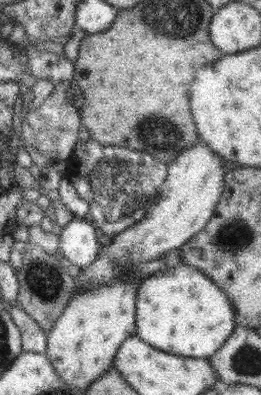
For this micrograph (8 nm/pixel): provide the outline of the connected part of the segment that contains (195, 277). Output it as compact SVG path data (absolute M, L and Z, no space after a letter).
M178 264L168 269L161 269L143 277L136 296L136 336L152 347L172 355L188 358L209 358L231 336L235 325L235 309L226 294L214 285L204 273L188 264Z

